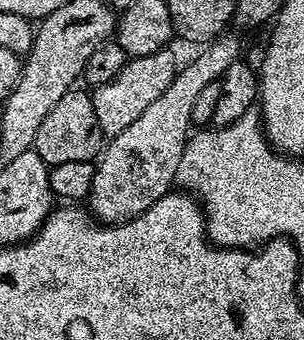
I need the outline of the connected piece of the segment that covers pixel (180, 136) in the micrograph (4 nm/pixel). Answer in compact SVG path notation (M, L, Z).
M223 33L205 44L199 50L202 52L183 71L181 68L175 74L172 85L168 85L168 89L160 93L160 97L156 97L156 101L124 129L124 133L113 136L105 144L94 169L88 200L88 210L99 224L127 223L156 205L160 197L171 194L178 178L180 157L184 157L186 141L192 134L192 107L197 94L209 82L221 80L228 65L239 62L242 43L230 34Z

